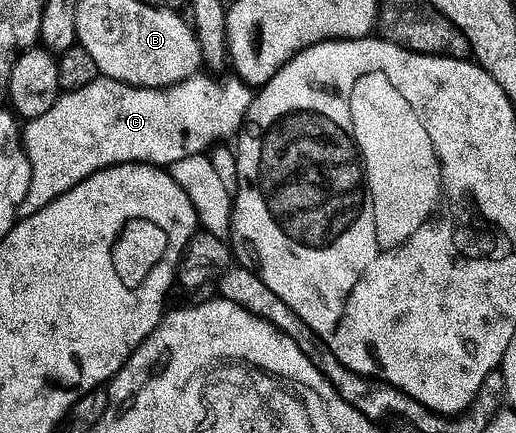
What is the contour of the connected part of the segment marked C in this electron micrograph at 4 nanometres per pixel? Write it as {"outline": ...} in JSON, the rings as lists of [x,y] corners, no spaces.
{"outline":[[[98,78],[86,88],[62,95],[47,114],[24,125],[23,143],[33,177],[29,193],[19,205],[20,215],[39,214],[51,201],[102,168],[120,164],[172,166],[188,156],[208,153],[208,148],[224,136],[232,137],[242,127],[246,105],[237,104],[236,94],[224,92],[216,79],[203,79],[169,88],[133,88]]]}

